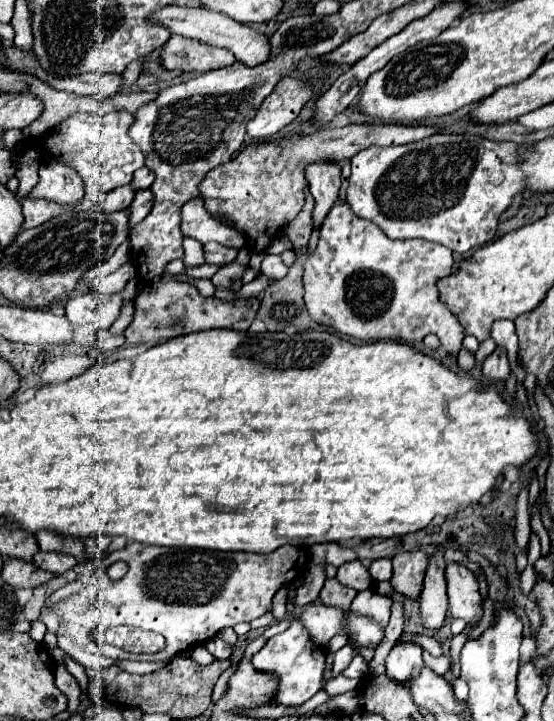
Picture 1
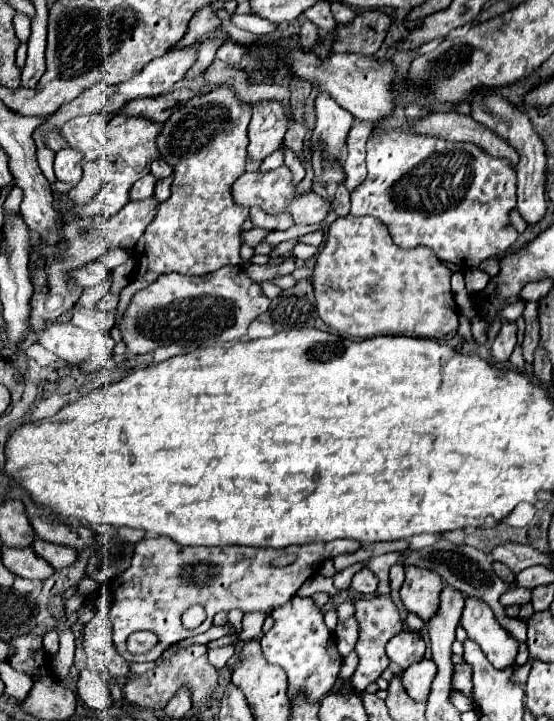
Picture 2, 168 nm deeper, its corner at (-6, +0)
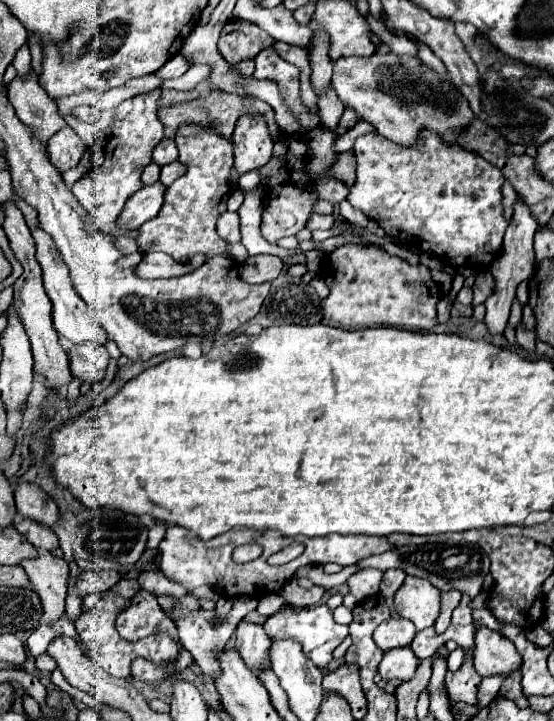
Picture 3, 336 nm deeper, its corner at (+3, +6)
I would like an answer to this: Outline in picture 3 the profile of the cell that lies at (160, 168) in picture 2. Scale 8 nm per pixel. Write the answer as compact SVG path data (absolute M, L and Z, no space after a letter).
M164 138L156 148L154 148L154 156L152 160L160 166L166 166L174 160L178 160L178 148L176 148L176 142L174 138Z

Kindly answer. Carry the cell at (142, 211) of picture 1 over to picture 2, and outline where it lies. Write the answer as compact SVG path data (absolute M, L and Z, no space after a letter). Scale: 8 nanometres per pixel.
M171 176L169 178L163 178L163 180L157 180L155 182L155 192L153 192L153 198L159 200L159 202L165 202L169 198L169 186L171 186Z

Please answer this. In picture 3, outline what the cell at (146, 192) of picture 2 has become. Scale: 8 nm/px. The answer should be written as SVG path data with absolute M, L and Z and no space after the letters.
M148 164L146 168L144 168L144 172L142 172L142 182L144 184L154 184L154 182L158 182L158 174L160 174L160 166L158 164Z

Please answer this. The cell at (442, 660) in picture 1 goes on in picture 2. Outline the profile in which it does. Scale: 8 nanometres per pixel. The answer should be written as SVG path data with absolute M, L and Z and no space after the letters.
M467 662L463 664L455 664L455 674L451 678L451 684L455 690L461 690L463 694L467 694L471 698L471 666Z

